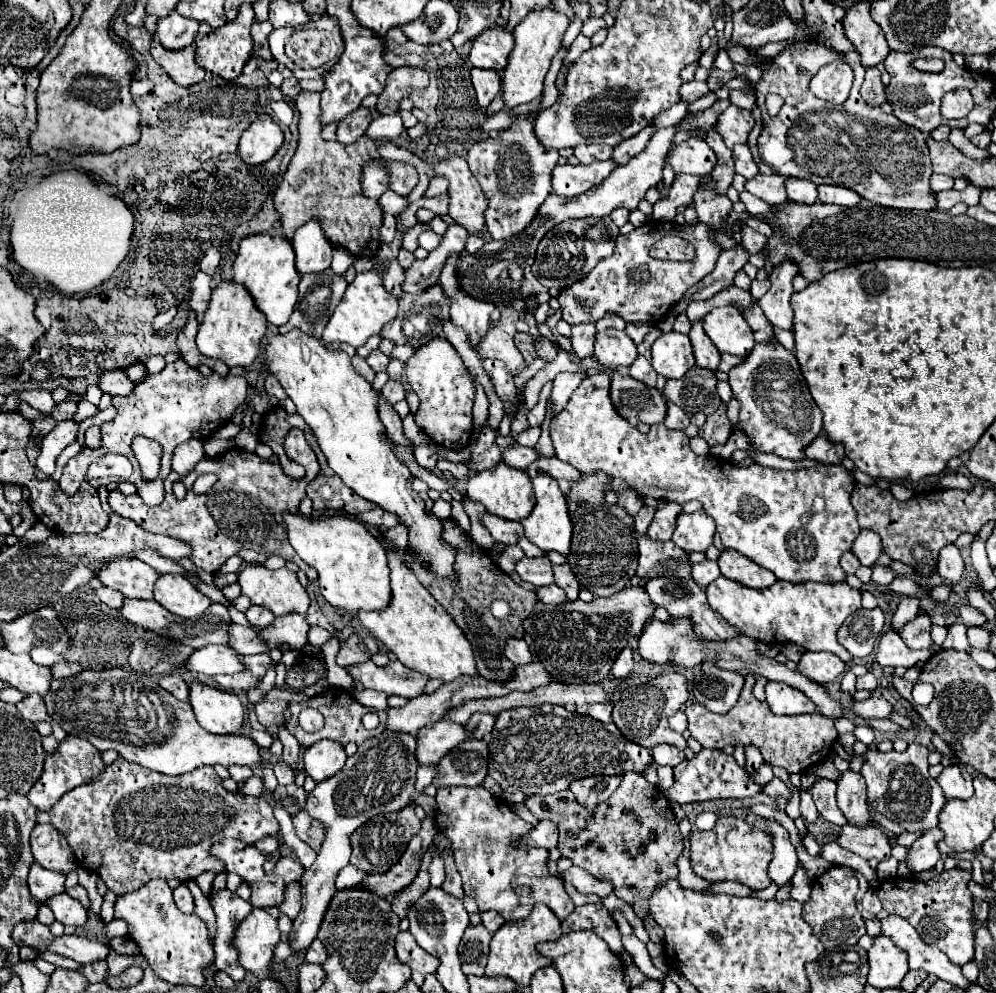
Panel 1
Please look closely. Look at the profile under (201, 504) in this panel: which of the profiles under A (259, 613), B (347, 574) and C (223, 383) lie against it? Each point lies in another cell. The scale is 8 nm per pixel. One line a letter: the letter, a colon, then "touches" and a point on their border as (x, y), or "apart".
A: apart
B: touches (287, 531)
C: touches (164, 493)

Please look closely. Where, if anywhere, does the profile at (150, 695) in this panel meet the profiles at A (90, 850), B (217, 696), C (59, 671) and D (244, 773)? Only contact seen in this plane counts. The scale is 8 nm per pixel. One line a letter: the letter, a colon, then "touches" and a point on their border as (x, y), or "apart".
A: touches (163, 772)
B: touches (204, 728)
C: touches (69, 676)
D: touches (237, 764)

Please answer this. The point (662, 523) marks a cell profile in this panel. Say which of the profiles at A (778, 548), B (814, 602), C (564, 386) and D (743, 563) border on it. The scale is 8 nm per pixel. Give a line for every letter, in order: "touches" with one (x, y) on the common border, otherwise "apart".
A: touches (670, 500)
B: apart
C: apart
D: apart

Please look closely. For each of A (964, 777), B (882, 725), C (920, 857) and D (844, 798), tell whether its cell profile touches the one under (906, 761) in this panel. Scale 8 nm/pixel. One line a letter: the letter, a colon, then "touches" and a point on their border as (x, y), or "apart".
A: touches (941, 789)
B: apart
C: touches (930, 829)
D: touches (865, 786)

